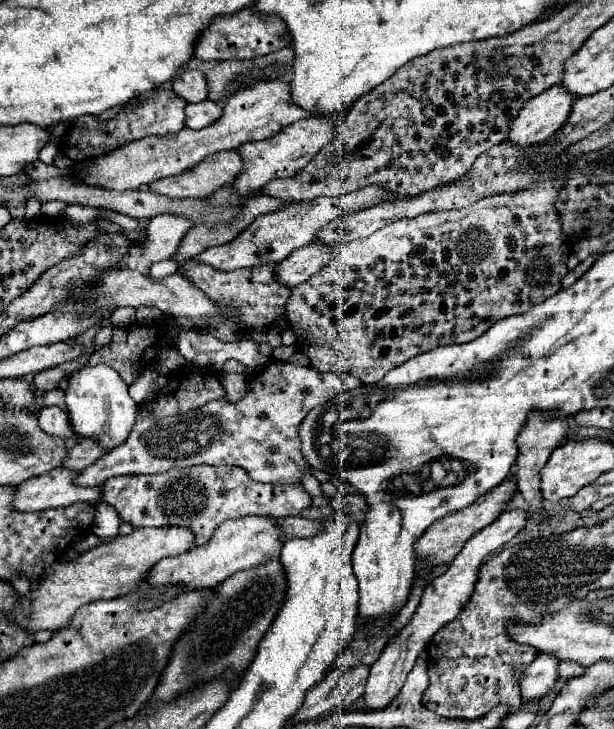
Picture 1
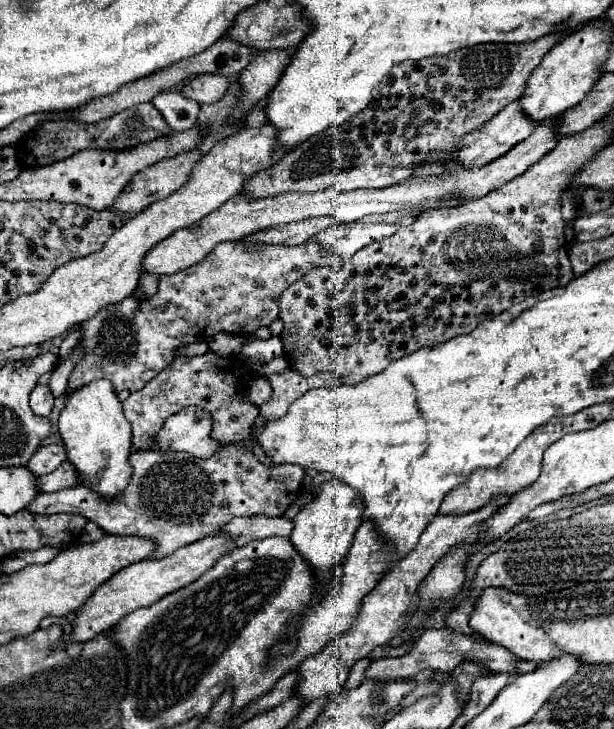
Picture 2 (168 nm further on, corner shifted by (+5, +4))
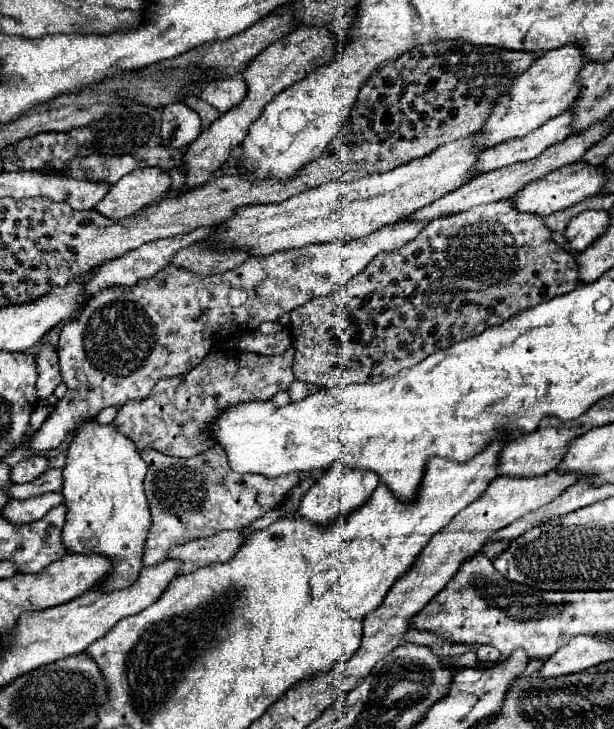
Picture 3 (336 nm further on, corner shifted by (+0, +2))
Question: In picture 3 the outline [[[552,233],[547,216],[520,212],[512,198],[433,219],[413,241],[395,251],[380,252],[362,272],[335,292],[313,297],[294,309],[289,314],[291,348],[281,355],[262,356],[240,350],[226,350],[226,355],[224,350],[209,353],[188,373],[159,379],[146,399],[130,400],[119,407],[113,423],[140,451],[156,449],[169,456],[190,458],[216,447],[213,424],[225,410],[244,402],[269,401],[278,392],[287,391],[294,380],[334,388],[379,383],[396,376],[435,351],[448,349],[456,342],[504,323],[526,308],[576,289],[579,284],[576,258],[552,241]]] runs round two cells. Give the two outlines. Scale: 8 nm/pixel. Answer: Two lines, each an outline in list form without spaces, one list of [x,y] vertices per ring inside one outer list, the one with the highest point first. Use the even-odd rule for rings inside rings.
[[[512,198],[500,199],[487,205],[474,207],[463,213],[455,213],[427,222],[427,225],[420,230],[413,241],[408,241],[407,244],[404,244],[400,249],[395,249],[395,251],[380,252],[379,256],[374,257],[362,272],[349,279],[347,284],[336,288],[335,292],[328,295],[313,297],[311,301],[304,303],[289,314],[290,326],[288,330],[292,338],[291,348],[295,351],[292,364],[295,380],[319,385],[322,388],[379,383],[383,379],[396,376],[404,369],[419,364],[420,361],[435,351],[448,349],[456,342],[469,339],[469,337],[483,333],[484,329],[504,323],[508,318],[515,316],[518,312],[523,312],[526,308],[535,307],[543,301],[552,300],[553,297],[571,293],[579,284],[578,264],[576,258],[569,251],[563,249],[556,241],[552,241],[552,233],[553,229],[549,229],[547,226],[547,216],[520,212],[513,204]]]
[[[288,348],[281,355],[262,356],[256,353],[245,352],[240,350],[220,350],[216,354],[207,354],[207,357],[200,362],[200,365],[194,369],[175,377],[163,377],[159,379],[154,386],[150,395],[146,399],[130,400],[127,404],[119,407],[118,414],[113,420],[117,429],[124,436],[132,439],[136,447],[143,449],[156,449],[160,453],[169,456],[190,458],[193,455],[209,451],[216,447],[217,442],[213,436],[213,424],[221,413],[235,405],[244,402],[269,401],[271,397],[280,391],[287,391],[288,386],[295,380],[292,372],[294,362],[294,349]]]

